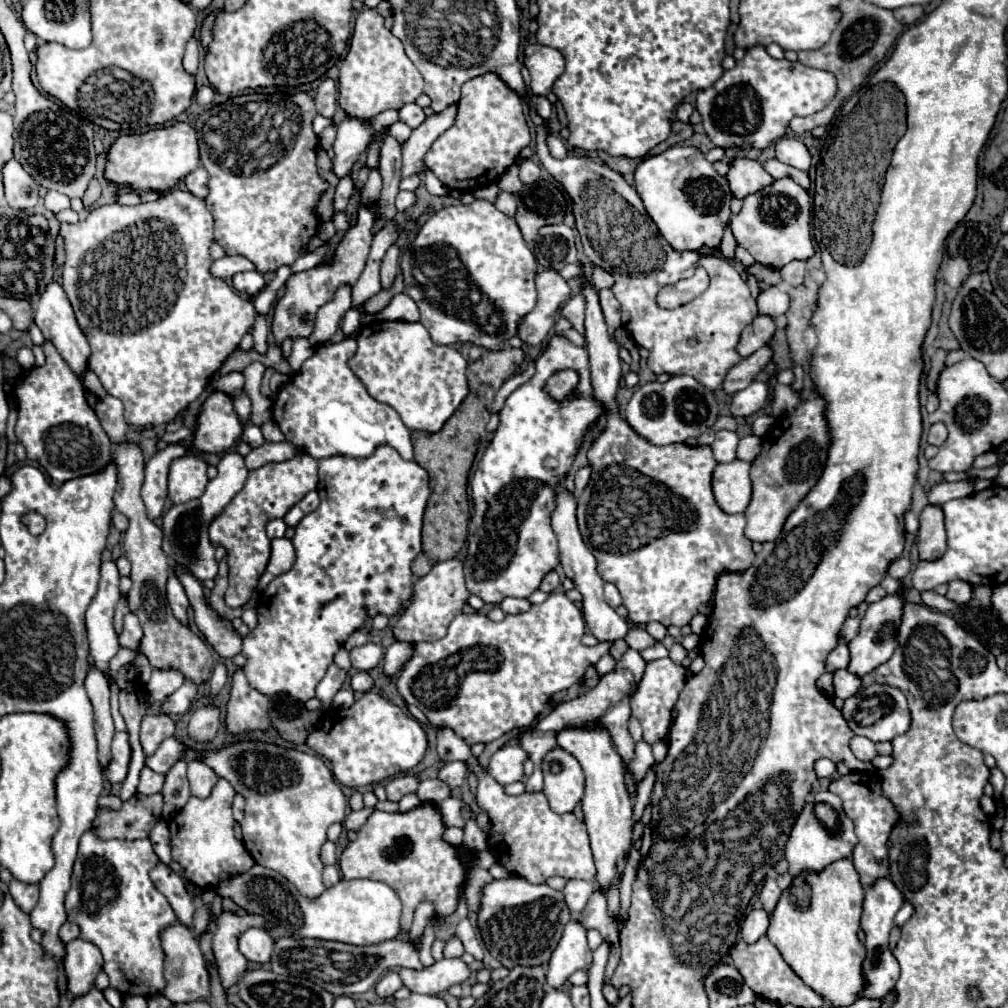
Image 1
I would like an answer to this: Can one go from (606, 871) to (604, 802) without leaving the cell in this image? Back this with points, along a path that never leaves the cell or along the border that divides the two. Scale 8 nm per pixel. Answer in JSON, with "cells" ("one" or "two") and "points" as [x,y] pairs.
{"cells":"one","points":[[604,837]]}

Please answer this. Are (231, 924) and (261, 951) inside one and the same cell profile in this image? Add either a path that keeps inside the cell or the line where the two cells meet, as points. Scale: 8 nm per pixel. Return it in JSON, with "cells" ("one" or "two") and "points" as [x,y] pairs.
{"cells":"two","points":[[250,965],[238,949],[239,936],[252,927],[264,928],[269,931]]}

